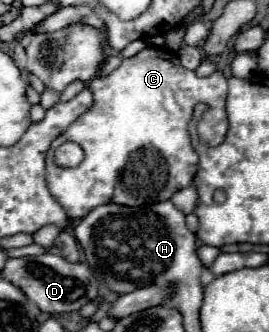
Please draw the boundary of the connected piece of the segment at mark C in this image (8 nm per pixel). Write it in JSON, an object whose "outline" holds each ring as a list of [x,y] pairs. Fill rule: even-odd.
{"outline":[[[148,47],[136,53],[130,59],[124,59],[122,65],[110,75],[98,75],[88,85],[94,93],[94,105],[82,117],[78,117],[50,147],[46,153],[46,181],[54,199],[64,207],[66,215],[72,219],[86,217],[94,207],[106,203],[118,203],[128,207],[154,205],[160,201],[168,201],[176,191],[188,187],[198,169],[198,155],[190,145],[188,123],[192,119],[194,107],[202,103],[206,105],[224,105],[228,83],[226,77],[216,71],[210,77],[198,77],[194,71],[184,69],[180,63],[164,59],[156,49]],[[66,141],[80,143],[84,149],[84,161],[74,169],[62,169],[54,163],[54,151]]]}

